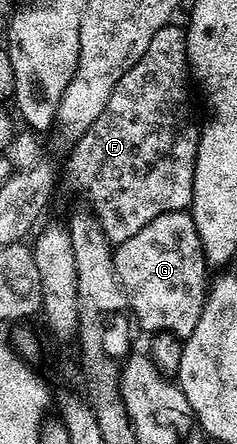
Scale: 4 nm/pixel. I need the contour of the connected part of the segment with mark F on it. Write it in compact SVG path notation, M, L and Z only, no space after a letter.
M170 22L162 30L158 30L158 34L154 34L154 38L150 38L150 46L146 46L146 54L142 54L139 62L130 70L126 70L126 74L122 74L118 86L114 86L114 94L110 94L110 102L106 102L106 110L102 110L102 114L98 114L98 119L94 122L94 126L90 126L90 130L86 130L86 134L82 134L79 142L72 145L70 149L72 157L68 160L68 168L72 171L73 178L80 180L81 190L88 195L88 200L92 203L89 204L91 211L95 212L99 218L106 238L114 246L126 242L126 238L134 238L134 234L138 234L138 230L142 230L142 226L154 222L154 218L158 218L162 213L183 212L192 203L194 166L196 165L196 155L198 154L200 128L198 124L192 121L192 104L188 101L188 80L190 84L188 37L181 25L179 28L176 22Z

